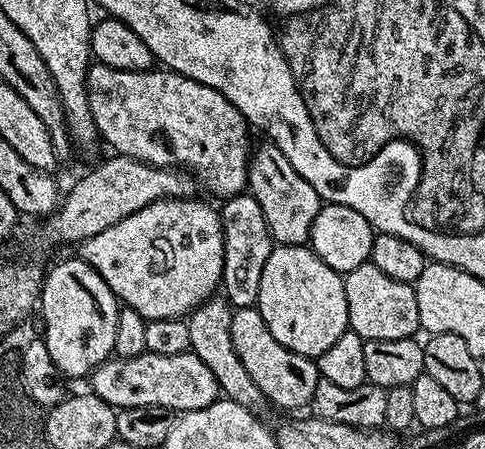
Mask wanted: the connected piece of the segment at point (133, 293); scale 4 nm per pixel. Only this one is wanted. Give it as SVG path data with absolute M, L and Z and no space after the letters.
M197 198L161 199L129 214L115 226L109 226L96 237L80 245L80 257L96 269L121 304L136 309L147 321L179 319L199 304L213 298L219 290L226 264L226 241L221 214Z

